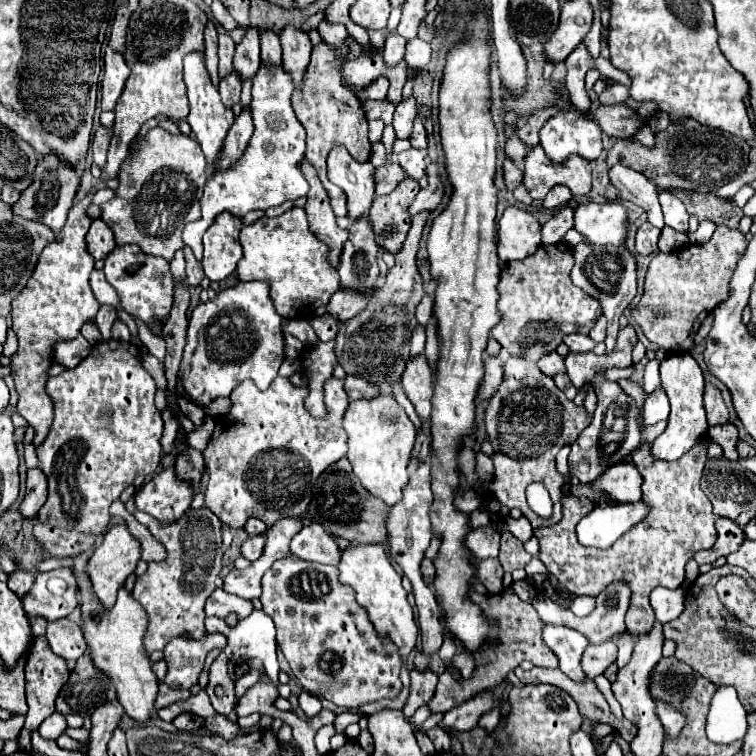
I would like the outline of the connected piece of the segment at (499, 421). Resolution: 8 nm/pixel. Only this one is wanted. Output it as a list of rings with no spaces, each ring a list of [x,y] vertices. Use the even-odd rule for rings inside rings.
[[[508,356],[504,364],[504,382],[496,396],[488,402],[484,412],[486,432],[494,446],[494,478],[488,484],[488,494],[494,496],[506,508],[520,508],[530,520],[532,528],[556,524],[560,514],[562,486],[566,478],[556,470],[556,454],[562,446],[572,444],[580,432],[590,424],[588,414],[580,414],[576,406],[558,402],[556,388],[552,388],[552,378],[536,368],[536,362],[526,358]],[[532,482],[542,482],[550,492],[554,512],[550,518],[532,518],[532,508],[526,502],[526,488]]]

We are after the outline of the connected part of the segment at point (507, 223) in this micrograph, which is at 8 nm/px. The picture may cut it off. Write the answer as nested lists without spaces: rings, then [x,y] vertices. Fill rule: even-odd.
[[[508,206],[498,220],[498,258],[500,262],[522,260],[540,246],[540,222],[518,206]]]

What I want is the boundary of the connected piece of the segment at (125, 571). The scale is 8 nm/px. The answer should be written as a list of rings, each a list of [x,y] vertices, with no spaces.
[[[126,524],[112,526],[112,528],[104,534],[104,538],[100,540],[100,546],[96,546],[92,558],[90,558],[88,564],[86,564],[86,576],[88,576],[90,582],[92,582],[94,596],[102,602],[104,608],[112,608],[112,606],[114,606],[116,594],[118,594],[120,586],[124,586],[124,582],[126,582],[126,578],[128,578],[130,574],[134,574],[138,560],[140,560],[140,544],[138,544],[138,540],[132,538],[132,534],[128,532]]]

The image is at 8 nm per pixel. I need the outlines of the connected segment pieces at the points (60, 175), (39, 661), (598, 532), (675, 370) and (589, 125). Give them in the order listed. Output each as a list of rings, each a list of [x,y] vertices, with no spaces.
[[[46,154],[36,164],[34,182],[20,194],[20,200],[12,206],[12,212],[25,219],[40,220],[42,224],[46,224],[48,228],[58,232],[58,230],[62,230],[62,226],[66,222],[66,214],[74,202],[78,186],[80,186],[78,168],[70,166],[70,162],[62,162],[62,158],[58,158],[58,154]]]
[[[46,636],[36,638],[34,644],[32,644],[32,650],[30,650],[30,656],[26,660],[26,698],[28,698],[30,710],[26,714],[24,728],[22,728],[20,736],[18,736],[18,750],[26,750],[26,752],[32,750],[32,742],[30,742],[32,740],[32,732],[40,728],[44,718],[54,714],[54,700],[56,700],[60,688],[66,684],[68,676],[70,676],[70,672],[66,668],[66,662],[62,658],[58,658],[50,650],[50,646],[46,642]]]
[[[642,500],[622,506],[596,506],[578,522],[578,542],[592,548],[610,548],[624,532],[638,524],[646,512],[648,506]]]
[[[682,352],[668,354],[660,364],[660,378],[662,378],[662,388],[666,390],[666,394],[670,398],[672,412],[668,418],[668,428],[664,430],[662,436],[658,436],[652,442],[652,456],[660,458],[660,460],[678,460],[708,432],[706,412],[704,412],[704,404],[702,404],[704,378],[702,378],[702,370],[700,370],[698,362],[692,358],[690,352],[688,354],[682,354]]]
[[[558,112],[540,130],[540,146],[546,156],[558,164],[570,154],[596,160],[602,152],[602,134],[598,126],[576,112]]]

